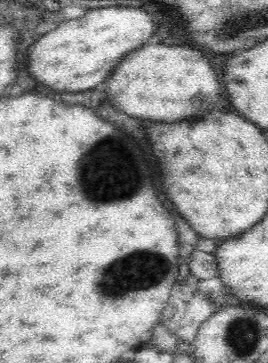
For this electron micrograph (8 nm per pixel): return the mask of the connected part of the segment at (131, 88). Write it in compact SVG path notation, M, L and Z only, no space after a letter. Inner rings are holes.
M146 45L132 55L126 55L118 65L106 79L108 97L118 111L124 111L130 117L176 123L178 119L206 115L212 111L212 105L222 99L222 83L210 59L192 47Z

